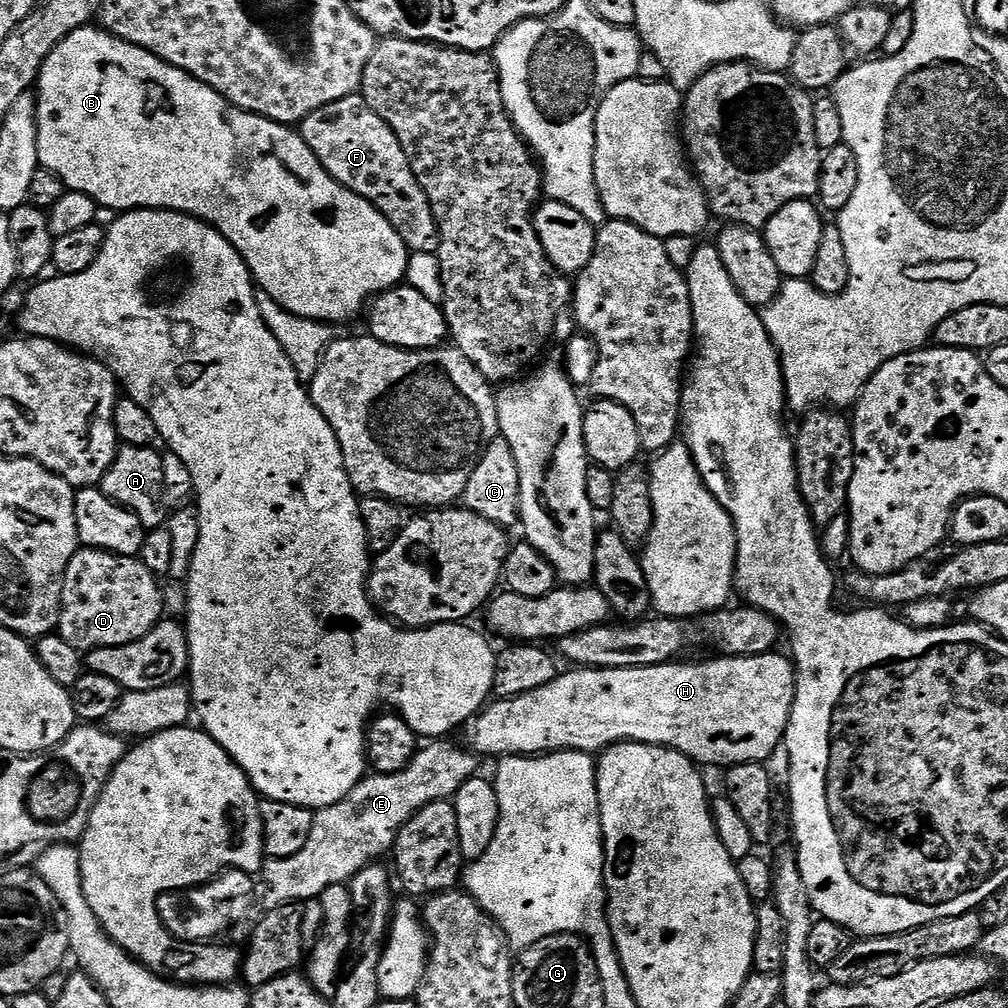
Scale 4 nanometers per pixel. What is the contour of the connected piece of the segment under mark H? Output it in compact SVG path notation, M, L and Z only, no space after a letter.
M773 650L771 652L763 652L760 656L725 656L721 655L720 660L708 660L705 664L680 664L681 662L669 662L666 664L659 664L658 666L646 666L645 668L582 668L579 666L573 667L572 672L561 671L555 678L554 682L546 682L546 686L538 686L538 690L530 690L526 694L518 694L517 696L509 696L507 698L496 698L491 701L467 725L466 731L468 731L468 738L474 744L472 745L479 753L485 752L488 756L496 756L495 758L503 758L505 756L538 756L541 754L547 754L550 752L586 752L589 754L599 754L608 748L611 744L622 744L625 742L631 742L634 744L657 744L660 748L674 748L677 752L688 756L690 759L695 760L697 765L705 766L704 764L724 764L723 766L731 766L734 764L745 764L746 762L764 762L767 761L767 756L777 747L781 747L784 739L784 733L788 730L788 719L792 713L792 703L796 697L796 665L787 655L779 656L779 651Z

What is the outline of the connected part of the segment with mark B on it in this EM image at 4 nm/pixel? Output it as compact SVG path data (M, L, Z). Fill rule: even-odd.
M85 26L71 32L58 47L46 58L38 77L38 99L36 101L36 121L38 122L38 154L40 167L49 168L58 178L62 178L65 189L81 192L96 201L101 209L113 208L113 213L123 214L142 208L159 208L173 212L183 212L185 216L195 216L211 228L218 229L238 250L252 272L253 281L259 291L270 294L278 306L290 310L311 320L352 320L365 311L373 298L397 287L408 275L408 257L410 255L402 238L390 226L387 218L366 198L354 194L342 186L318 162L314 150L306 146L295 127L267 120L265 116L256 116L252 112L243 112L234 108L224 96L220 96L210 86L195 80L189 72L170 66L162 58L150 54L150 50L134 46L122 38L105 32L100 26Z

